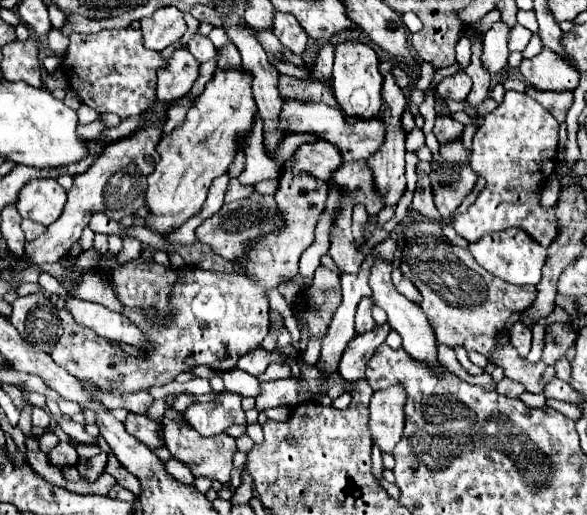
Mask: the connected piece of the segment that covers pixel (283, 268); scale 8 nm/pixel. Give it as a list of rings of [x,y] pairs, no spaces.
[[[284,162],[284,170],[280,176],[280,188],[276,192],[276,202],[278,202],[278,212],[280,216],[286,220],[286,226],[280,228],[278,232],[272,232],[264,238],[260,238],[256,244],[252,244],[246,252],[246,262],[240,262],[242,272],[246,272],[246,276],[240,274],[226,274],[226,272],[212,272],[212,270],[202,270],[202,268],[180,268],[178,270],[178,286],[174,288],[174,318],[168,322],[166,328],[154,328],[148,318],[152,314],[134,310],[134,308],[124,308],[124,316],[134,322],[150,340],[150,348],[144,348],[144,356],[130,356],[126,354],[122,348],[110,344],[106,338],[96,336],[90,328],[78,324],[72,314],[62,308],[60,310],[60,320],[62,320],[62,328],[64,334],[62,338],[56,342],[54,350],[52,350],[52,358],[58,366],[62,366],[64,370],[68,370],[72,376],[76,376],[78,380],[86,380],[90,384],[94,384],[98,390],[108,392],[112,396],[124,396],[130,392],[140,392],[140,390],[150,390],[152,386],[162,386],[172,382],[180,372],[192,372],[196,366],[210,366],[212,370],[230,370],[236,366],[240,354],[246,354],[250,348],[256,348],[262,344],[264,336],[268,334],[268,298],[264,296],[264,290],[270,286],[280,286],[282,280],[286,278],[294,278],[298,274],[298,260],[300,254],[314,242],[314,228],[316,222],[320,218],[320,212],[324,210],[324,202],[326,202],[326,182],[312,178],[310,174],[300,174],[294,176],[292,168],[288,162]]]

